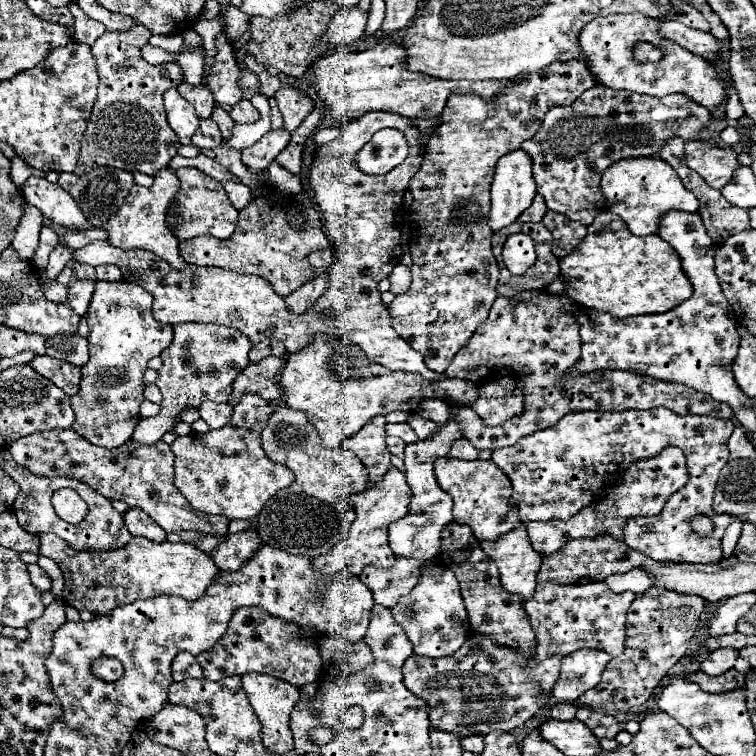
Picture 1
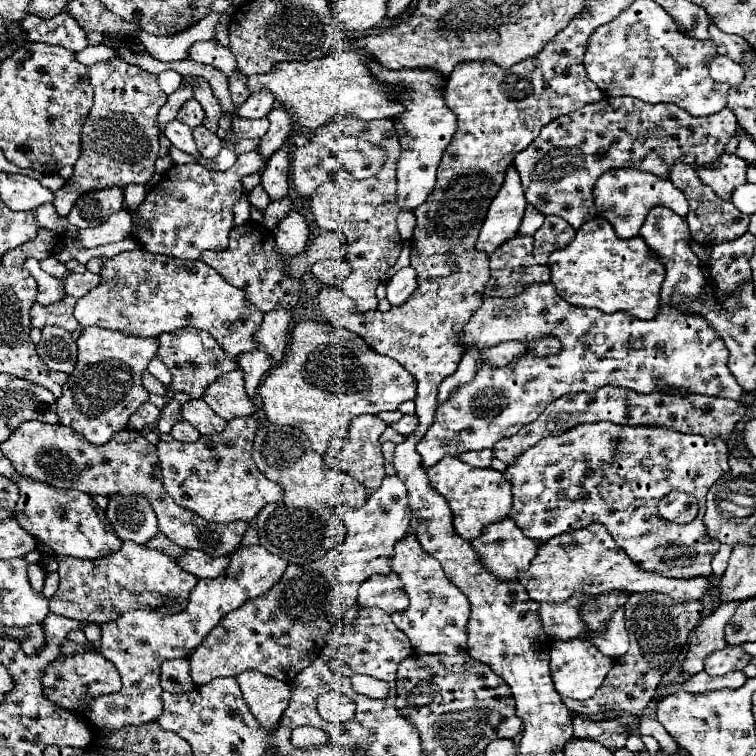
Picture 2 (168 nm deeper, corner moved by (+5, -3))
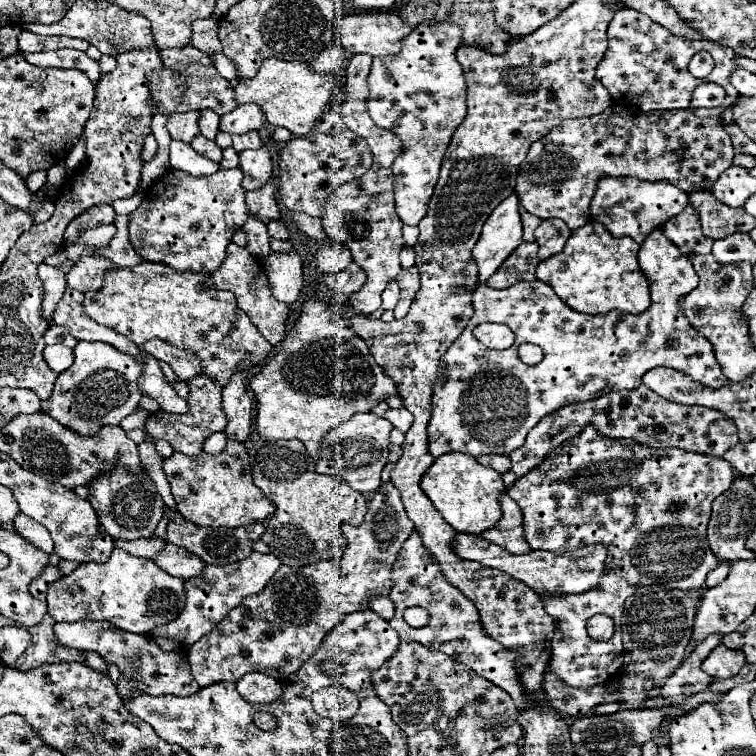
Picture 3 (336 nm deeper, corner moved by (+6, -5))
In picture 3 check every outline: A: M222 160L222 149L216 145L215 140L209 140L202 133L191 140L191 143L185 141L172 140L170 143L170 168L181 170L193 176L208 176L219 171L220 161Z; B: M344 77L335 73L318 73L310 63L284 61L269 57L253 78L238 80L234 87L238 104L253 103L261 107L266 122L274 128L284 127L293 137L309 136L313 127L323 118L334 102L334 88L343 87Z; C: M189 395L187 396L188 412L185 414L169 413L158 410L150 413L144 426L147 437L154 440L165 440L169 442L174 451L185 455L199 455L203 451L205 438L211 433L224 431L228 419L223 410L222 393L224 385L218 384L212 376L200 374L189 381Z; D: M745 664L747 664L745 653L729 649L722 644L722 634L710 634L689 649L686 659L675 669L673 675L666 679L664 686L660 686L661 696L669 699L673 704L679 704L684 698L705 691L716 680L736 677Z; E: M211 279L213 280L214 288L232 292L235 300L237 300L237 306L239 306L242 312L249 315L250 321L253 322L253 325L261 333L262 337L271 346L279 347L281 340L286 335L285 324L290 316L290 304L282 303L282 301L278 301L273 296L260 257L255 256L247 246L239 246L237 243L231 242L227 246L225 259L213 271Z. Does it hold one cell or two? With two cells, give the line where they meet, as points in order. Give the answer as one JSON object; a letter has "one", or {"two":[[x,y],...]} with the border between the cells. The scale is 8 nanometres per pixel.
{"A":{"two":[[189,144],[202,156],[206,156],[218,163]]},"B":"one","C":"one","D":{"two":[[721,644],[700,665],[700,668],[715,680]]},"E":"one"}

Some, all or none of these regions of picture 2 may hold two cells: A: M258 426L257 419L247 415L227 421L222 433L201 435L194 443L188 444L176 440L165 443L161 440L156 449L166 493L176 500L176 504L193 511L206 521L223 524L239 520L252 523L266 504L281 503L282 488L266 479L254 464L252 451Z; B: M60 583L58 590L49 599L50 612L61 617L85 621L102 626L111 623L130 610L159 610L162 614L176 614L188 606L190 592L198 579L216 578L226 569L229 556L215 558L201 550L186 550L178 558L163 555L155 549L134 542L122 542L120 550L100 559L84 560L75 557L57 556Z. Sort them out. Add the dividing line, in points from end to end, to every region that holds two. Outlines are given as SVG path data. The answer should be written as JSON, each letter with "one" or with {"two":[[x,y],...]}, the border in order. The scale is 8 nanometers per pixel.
{"A":"one","B":{"two":[[177,558],[177,564],[197,579]]}}

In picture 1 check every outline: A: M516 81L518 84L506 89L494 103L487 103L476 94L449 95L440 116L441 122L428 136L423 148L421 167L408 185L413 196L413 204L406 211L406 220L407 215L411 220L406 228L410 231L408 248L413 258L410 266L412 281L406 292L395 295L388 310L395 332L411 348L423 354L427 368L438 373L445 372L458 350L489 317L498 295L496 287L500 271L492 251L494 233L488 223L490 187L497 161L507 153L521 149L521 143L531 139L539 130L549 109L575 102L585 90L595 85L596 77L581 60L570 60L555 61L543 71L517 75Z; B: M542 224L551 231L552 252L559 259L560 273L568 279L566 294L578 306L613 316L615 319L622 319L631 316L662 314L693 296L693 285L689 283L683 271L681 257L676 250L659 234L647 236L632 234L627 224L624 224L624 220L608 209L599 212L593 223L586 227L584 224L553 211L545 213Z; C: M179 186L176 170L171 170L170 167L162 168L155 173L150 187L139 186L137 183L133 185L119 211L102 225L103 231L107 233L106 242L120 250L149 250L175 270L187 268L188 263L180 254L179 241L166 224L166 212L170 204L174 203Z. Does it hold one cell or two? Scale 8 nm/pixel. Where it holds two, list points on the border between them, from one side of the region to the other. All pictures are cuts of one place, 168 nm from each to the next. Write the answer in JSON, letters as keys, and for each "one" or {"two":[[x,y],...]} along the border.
{"A":"one","B":{"two":[[586,226],[585,235],[576,248],[559,259]]},"C":"one"}

